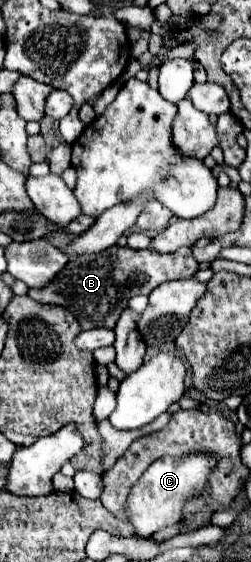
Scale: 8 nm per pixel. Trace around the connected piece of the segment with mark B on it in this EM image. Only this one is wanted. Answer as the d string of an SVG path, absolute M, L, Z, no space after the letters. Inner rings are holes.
M110 246L106 252L82 254L66 264L66 268L46 286L32 288L28 296L36 302L58 304L68 308L80 320L82 330L114 328L120 312L136 294L150 294L156 286L170 280L192 278L200 264L192 256L192 248L178 248L172 254L158 254L156 250L132 250L128 246ZM124 298L124 306L122 306Z

